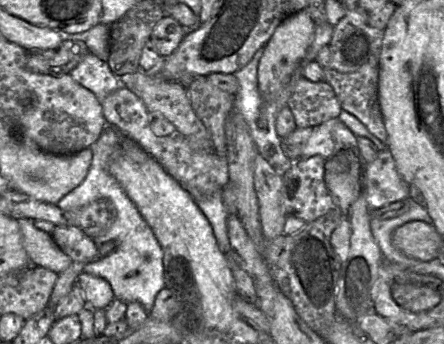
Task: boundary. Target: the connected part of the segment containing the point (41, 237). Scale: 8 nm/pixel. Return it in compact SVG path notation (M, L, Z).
M17 219L21 233L24 249L29 256L32 265L36 265L57 274L63 272L72 263L55 243L51 233L36 228L34 219Z

